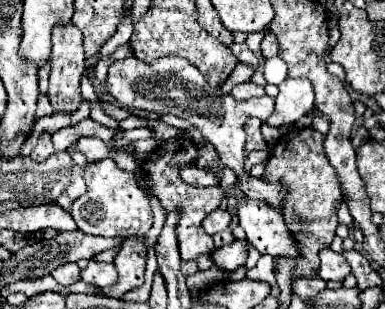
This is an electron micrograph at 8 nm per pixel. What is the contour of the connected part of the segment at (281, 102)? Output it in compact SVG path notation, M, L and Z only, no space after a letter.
M307 78L285 80L275 98L275 112L267 118L269 126L293 124L313 108L313 86Z

